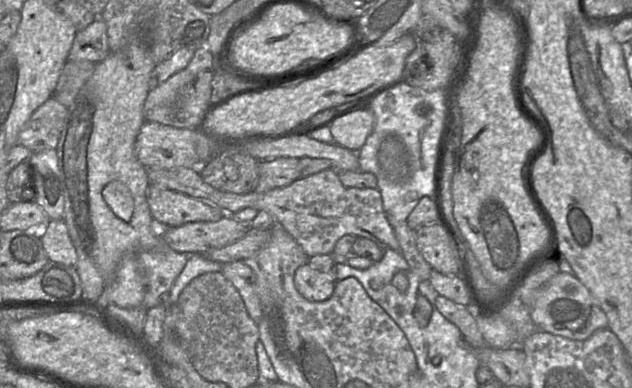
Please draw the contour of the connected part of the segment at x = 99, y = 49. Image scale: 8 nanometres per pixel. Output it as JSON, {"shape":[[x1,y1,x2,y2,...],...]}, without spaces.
{"shape":[[96,18,86,28,76,31,67,61,98,63,109,53,107,26]]}

